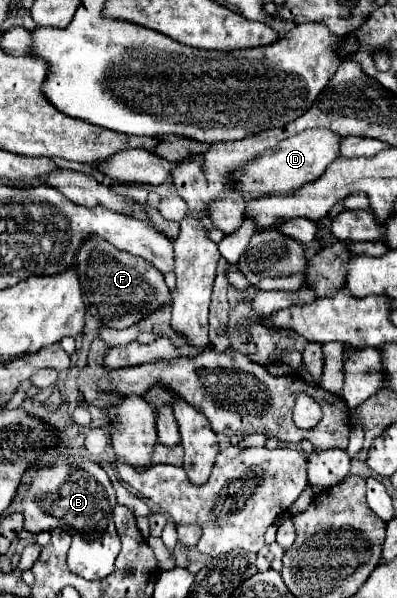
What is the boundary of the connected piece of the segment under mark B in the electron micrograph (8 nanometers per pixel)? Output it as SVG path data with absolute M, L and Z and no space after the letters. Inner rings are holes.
M63 451L45 453L29 471L31 487L23 497L25 529L32 534L61 527L71 535L71 549L67 553L69 571L83 579L103 579L115 569L121 541L113 525L113 507L117 505L115 489L105 469L85 457L69 457Z

